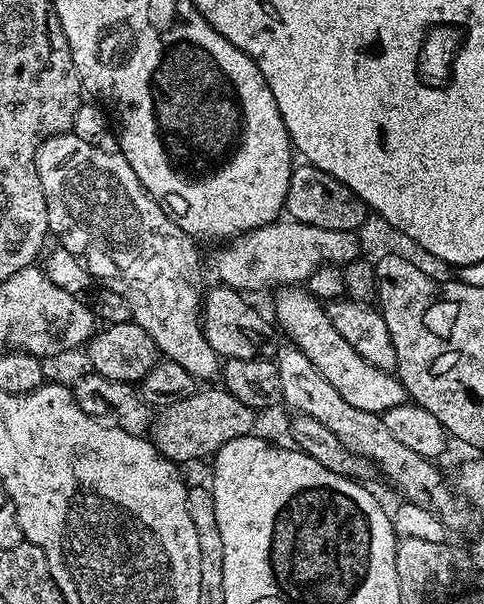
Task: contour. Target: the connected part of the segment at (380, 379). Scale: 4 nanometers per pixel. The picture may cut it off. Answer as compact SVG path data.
M282 289L277 295L274 311L278 314L279 325L290 334L289 342L300 348L312 365L316 365L320 377L324 377L324 381L328 381L328 385L348 401L348 405L356 405L356 409L376 415L407 402L408 396L401 381L391 372L376 369L376 365L364 361L364 357L360 357L360 353L356 353L340 333L336 333L326 307L309 291Z

